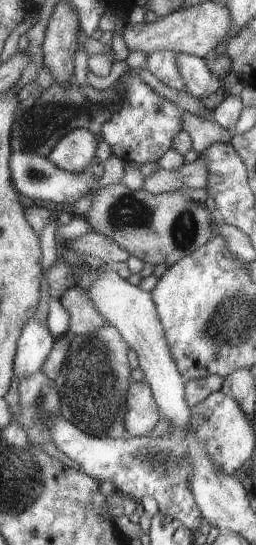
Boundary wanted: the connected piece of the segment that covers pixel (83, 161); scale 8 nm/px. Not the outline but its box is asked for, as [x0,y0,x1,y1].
[47,128,97,172]

